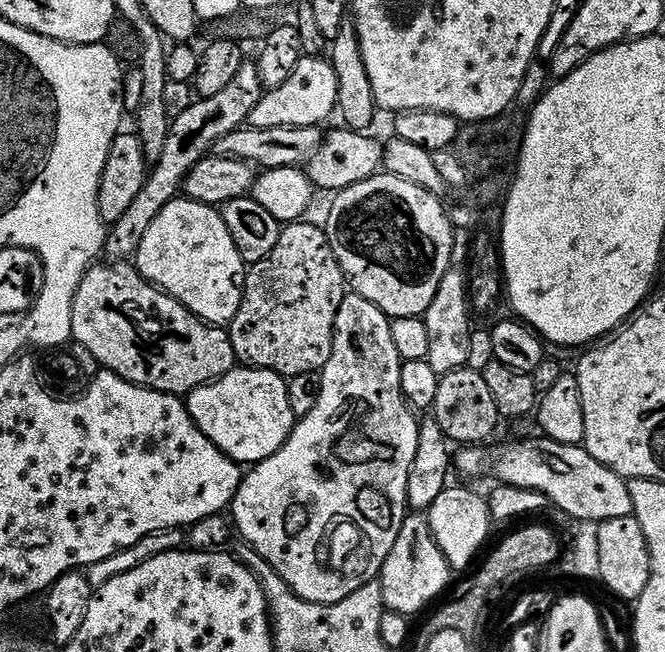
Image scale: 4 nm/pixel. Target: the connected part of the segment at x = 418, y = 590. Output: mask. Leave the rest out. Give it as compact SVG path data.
M408 515L402 522L402 533L410 534L410 532L416 540L401 538L398 542L394 542L394 550L390 550L386 558L378 583L384 595L385 609L412 618L415 617L415 612L422 611L435 596L443 594L448 579L453 579L454 573L449 568L448 560L434 538L432 528L428 525L427 515Z

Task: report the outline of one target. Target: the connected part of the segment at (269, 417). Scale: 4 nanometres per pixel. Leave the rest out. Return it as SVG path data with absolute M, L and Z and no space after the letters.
M268 368L240 371L233 370L221 380L188 393L186 407L198 430L206 434L211 444L241 466L255 466L288 441L298 417L290 406L285 377Z

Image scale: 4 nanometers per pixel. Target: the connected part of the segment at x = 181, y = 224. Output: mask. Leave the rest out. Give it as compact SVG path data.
M175 198L151 222L134 255L134 267L161 292L181 301L209 326L228 326L244 301L246 261L223 215L213 205Z

